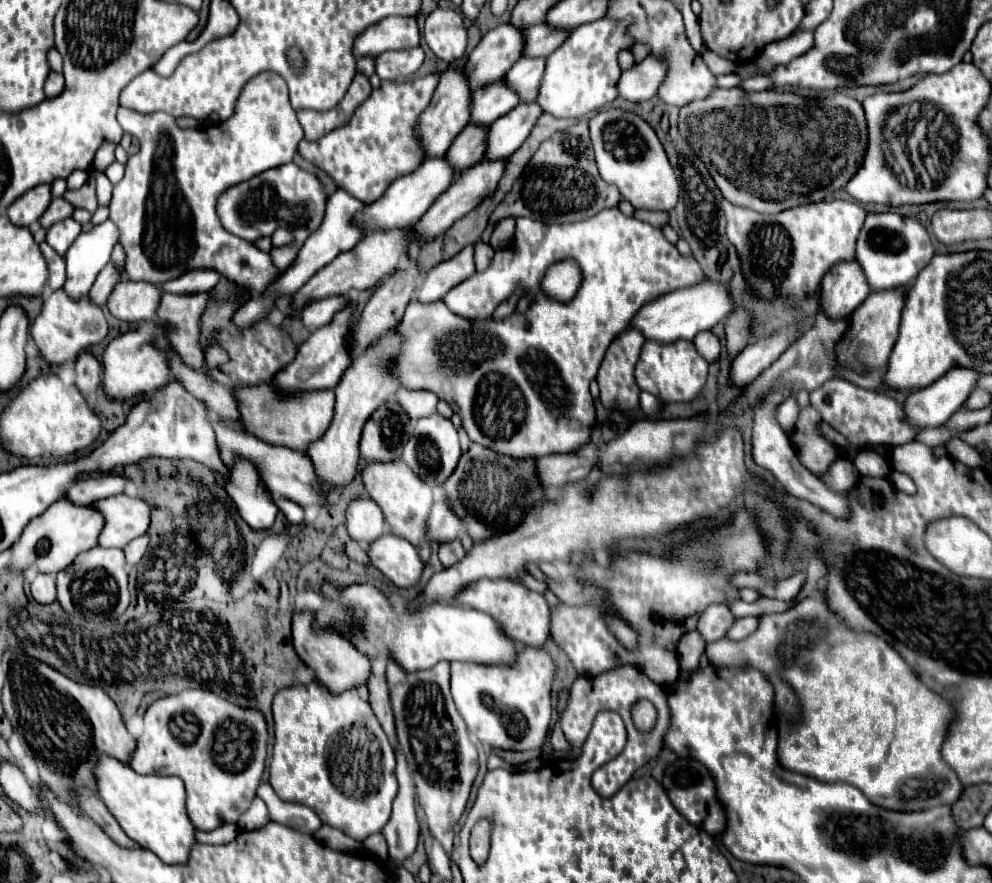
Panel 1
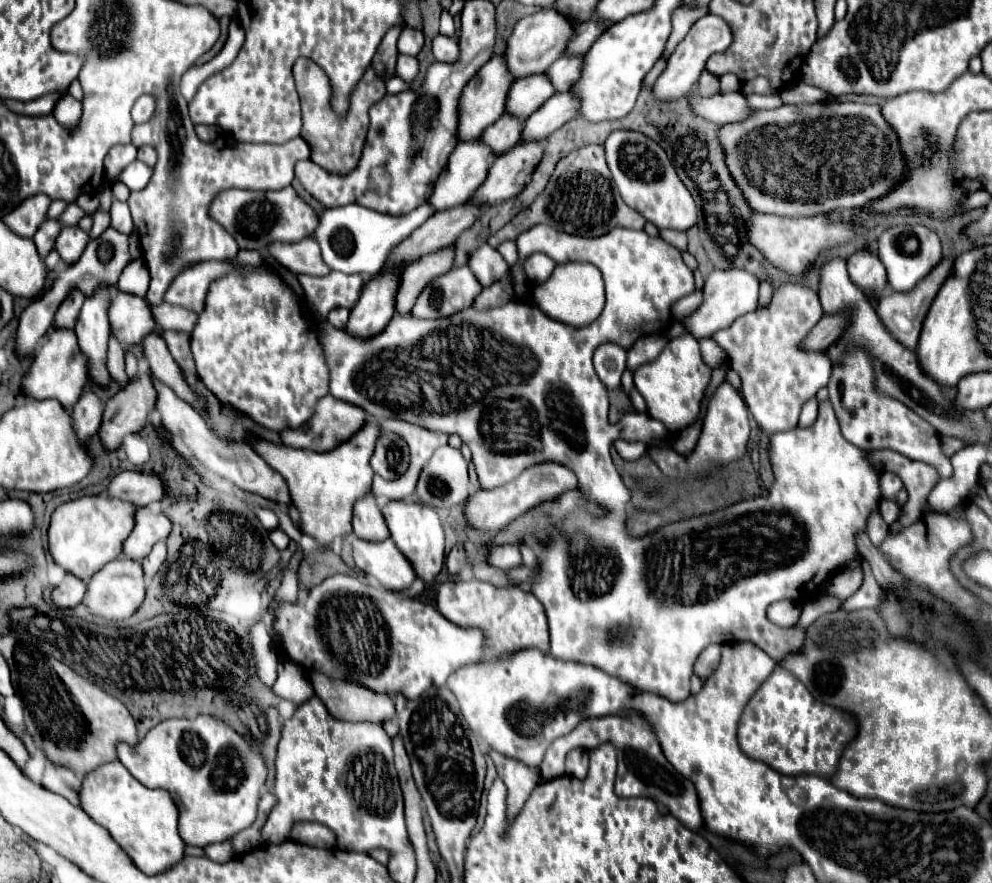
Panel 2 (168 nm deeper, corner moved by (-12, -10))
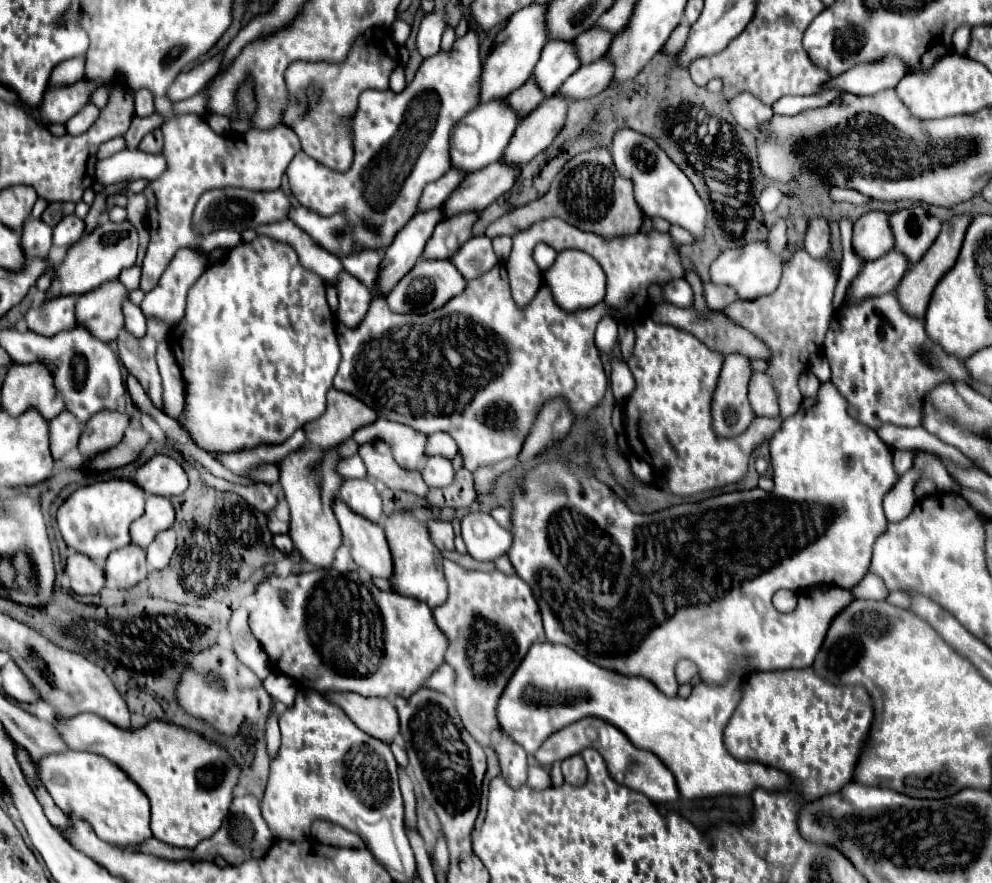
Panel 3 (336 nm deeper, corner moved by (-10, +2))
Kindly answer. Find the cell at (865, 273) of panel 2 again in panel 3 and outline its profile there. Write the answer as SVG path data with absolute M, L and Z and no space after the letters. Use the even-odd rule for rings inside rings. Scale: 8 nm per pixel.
M866 212L854 224L852 246L866 260L876 260L894 248L892 228L888 224L888 212Z

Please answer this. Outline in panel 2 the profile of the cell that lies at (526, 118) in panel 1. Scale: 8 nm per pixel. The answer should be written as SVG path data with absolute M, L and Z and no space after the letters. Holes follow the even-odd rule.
M572 92L554 94L528 120L522 130L522 142L542 142L562 124L578 116L578 100Z

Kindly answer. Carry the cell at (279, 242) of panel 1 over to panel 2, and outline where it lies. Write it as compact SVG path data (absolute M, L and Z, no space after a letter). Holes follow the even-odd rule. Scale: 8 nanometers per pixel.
M304 238L300 242L272 242L268 252L276 262L296 274L310 274L310 276L326 276L330 268L322 262L318 242L314 238Z

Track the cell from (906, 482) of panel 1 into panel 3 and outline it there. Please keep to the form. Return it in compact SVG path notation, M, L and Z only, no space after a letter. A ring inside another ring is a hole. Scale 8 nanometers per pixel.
M908 470L900 482L888 492L888 496L884 498L884 512L886 518L890 522L899 522L906 518L916 504L914 495L914 484L918 482L920 472L916 470Z

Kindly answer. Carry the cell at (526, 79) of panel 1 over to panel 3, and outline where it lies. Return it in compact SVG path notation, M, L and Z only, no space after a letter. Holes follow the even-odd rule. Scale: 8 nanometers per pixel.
M590 28L588 32L580 34L574 40L574 44L576 44L582 64L590 64L590 62L596 62L598 58L602 58L612 44L612 36L614 36L612 32L604 32L602 28Z

